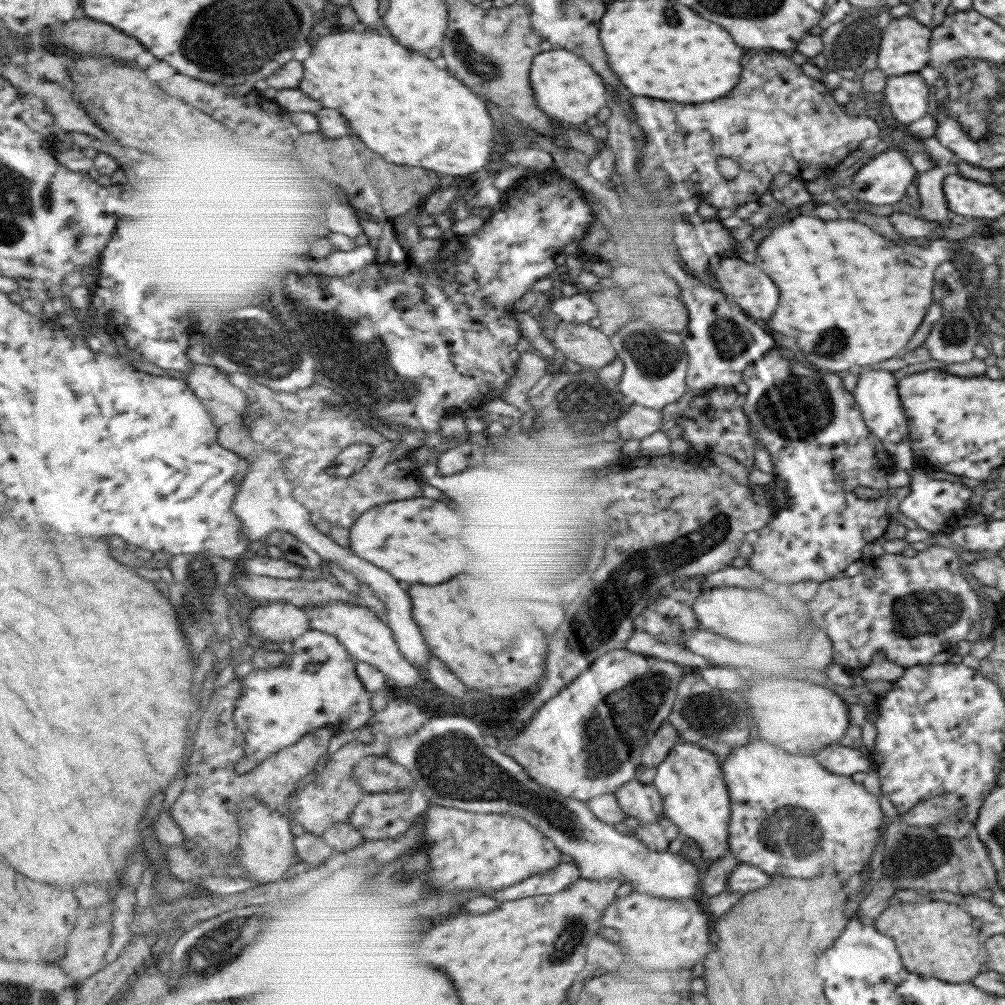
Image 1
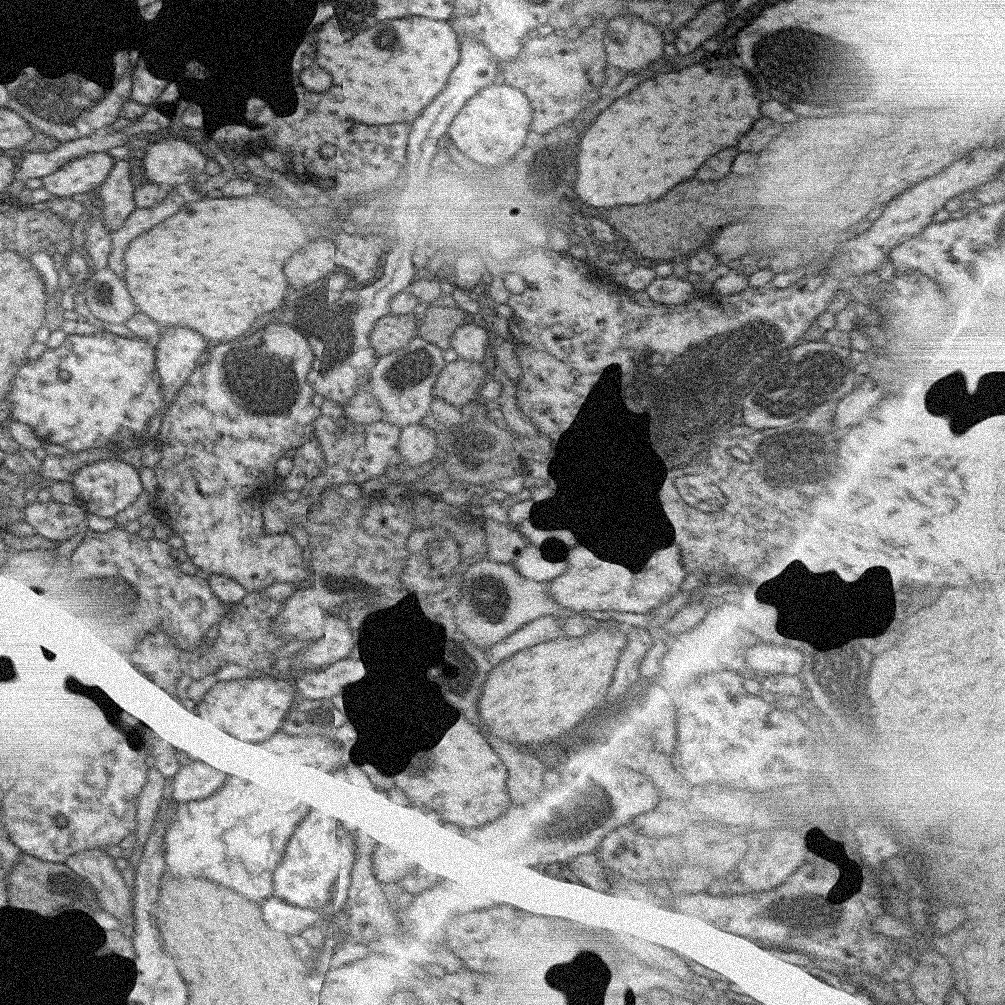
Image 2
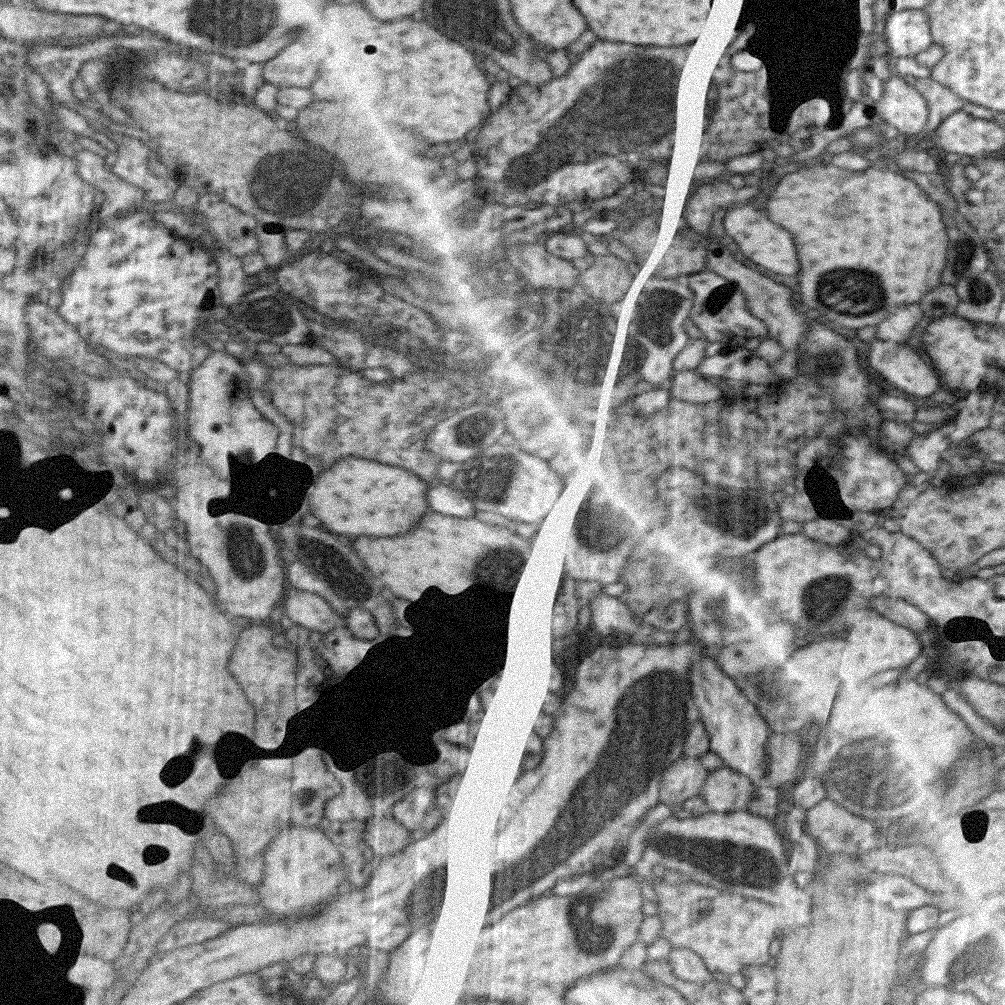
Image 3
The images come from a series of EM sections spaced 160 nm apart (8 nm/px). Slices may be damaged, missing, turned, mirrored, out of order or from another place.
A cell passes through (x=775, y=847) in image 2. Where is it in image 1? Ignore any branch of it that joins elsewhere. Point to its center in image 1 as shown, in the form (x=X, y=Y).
(x=267, y=851)

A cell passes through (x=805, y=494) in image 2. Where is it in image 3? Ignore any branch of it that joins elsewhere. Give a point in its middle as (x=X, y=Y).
(x=337, y=413)

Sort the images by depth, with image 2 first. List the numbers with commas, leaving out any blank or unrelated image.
2, 1, 3

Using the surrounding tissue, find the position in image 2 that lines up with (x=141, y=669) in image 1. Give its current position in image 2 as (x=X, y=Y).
(x=888, y=713)

